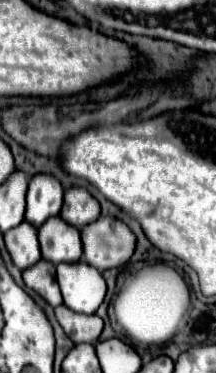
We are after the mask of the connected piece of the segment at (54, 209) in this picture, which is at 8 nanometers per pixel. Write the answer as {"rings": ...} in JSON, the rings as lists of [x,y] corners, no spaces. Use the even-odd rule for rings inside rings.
{"rings":[[[47,173],[33,175],[27,191],[27,213],[25,219],[35,227],[43,225],[49,217],[59,215],[63,205],[61,183]]]}

